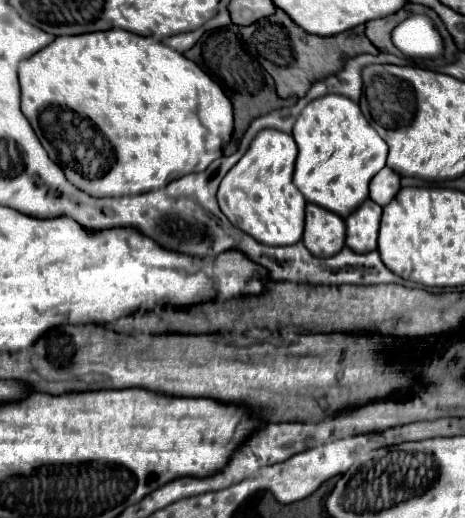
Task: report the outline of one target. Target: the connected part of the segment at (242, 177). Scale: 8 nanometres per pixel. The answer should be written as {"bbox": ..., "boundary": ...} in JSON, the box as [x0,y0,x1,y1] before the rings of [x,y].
{"bbox":[218,130,306,246],"boundary":[[[262,130],[256,134],[240,162],[230,168],[218,188],[218,204],[226,218],[262,244],[284,246],[302,240],[306,200],[292,184],[296,154],[298,148],[292,134]]]}

